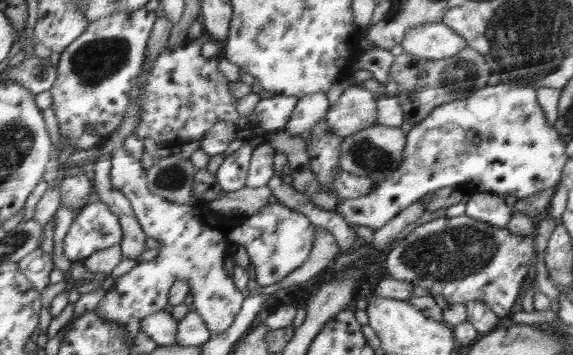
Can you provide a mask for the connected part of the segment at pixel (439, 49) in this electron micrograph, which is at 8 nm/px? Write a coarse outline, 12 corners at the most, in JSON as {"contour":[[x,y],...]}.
{"contour":[[442,21],[411,27],[404,53],[443,60],[468,41]]}

